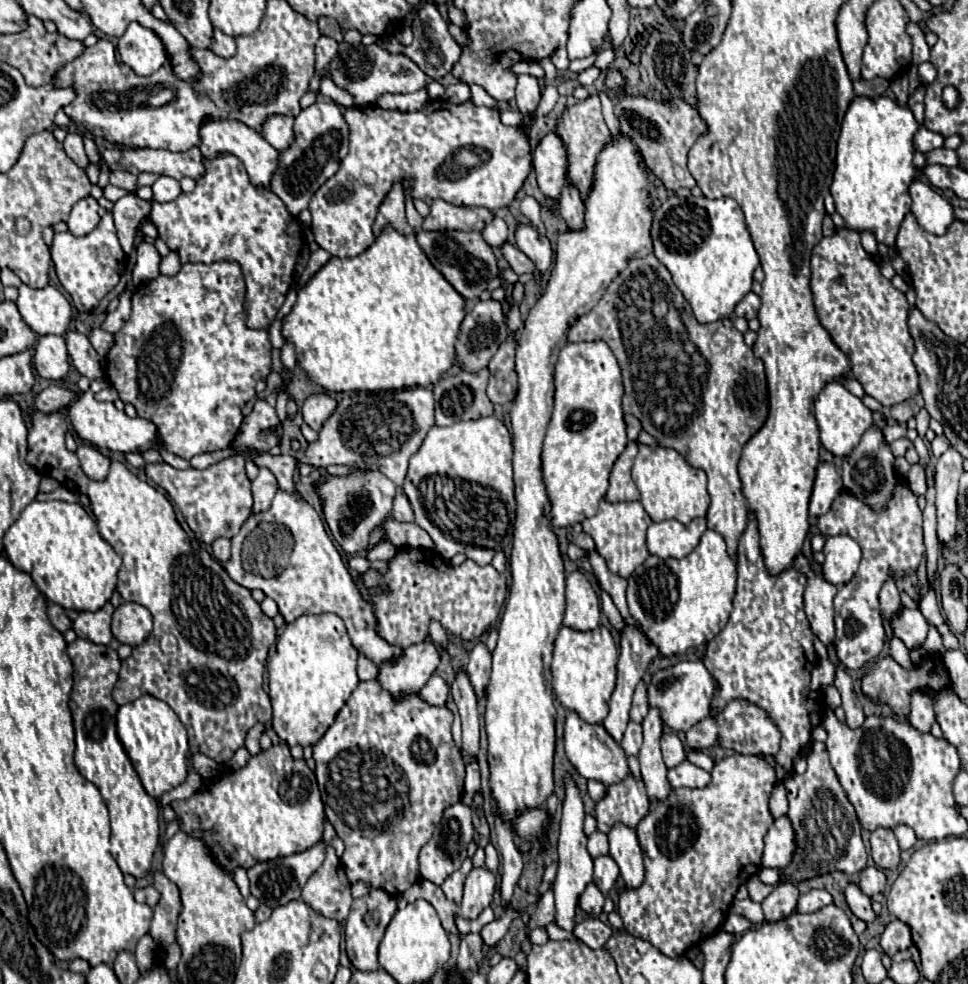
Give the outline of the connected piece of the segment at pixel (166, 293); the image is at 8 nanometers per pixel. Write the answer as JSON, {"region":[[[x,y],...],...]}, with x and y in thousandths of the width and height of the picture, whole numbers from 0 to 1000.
{"region":[[[220,266],[220,268],[191,268],[185,278],[181,280],[162,280],[150,291],[144,291],[137,297],[137,313],[135,323],[127,329],[127,333],[119,339],[119,350],[111,358],[111,384],[123,398],[123,404],[127,409],[135,409],[142,415],[142,423],[154,425],[162,431],[164,445],[168,447],[170,455],[191,467],[197,467],[201,461],[208,459],[222,459],[241,449],[241,443],[245,443],[245,435],[251,429],[251,413],[263,402],[263,390],[272,386],[280,378],[280,348],[278,337],[272,333],[257,333],[253,329],[253,287],[249,272],[239,266]]]}

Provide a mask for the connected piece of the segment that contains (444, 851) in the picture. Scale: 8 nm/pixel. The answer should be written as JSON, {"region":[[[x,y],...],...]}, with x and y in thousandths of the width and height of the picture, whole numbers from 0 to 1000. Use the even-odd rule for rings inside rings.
{"region":[[[476,813],[468,819],[464,819],[458,825],[456,835],[449,839],[447,852],[435,862],[433,866],[433,880],[435,890],[447,898],[458,898],[462,890],[466,890],[470,884],[476,882],[478,874],[482,872],[482,858],[489,854],[489,837],[487,837],[487,821],[480,819]]]}

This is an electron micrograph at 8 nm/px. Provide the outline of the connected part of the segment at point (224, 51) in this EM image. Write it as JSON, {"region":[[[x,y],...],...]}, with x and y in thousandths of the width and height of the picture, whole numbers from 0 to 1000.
{"region":[[[222,30],[222,33],[220,33],[220,39],[218,39],[218,51],[220,51],[224,57],[239,59],[239,57],[243,55],[243,39],[232,37],[228,30]]]}

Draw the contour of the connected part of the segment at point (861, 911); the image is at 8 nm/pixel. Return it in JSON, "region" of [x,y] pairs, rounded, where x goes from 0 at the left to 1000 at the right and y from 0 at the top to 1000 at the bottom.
{"region":[[[877,896],[873,900],[873,913],[875,913],[875,919],[877,919],[879,927],[887,935],[892,935],[896,939],[900,939],[904,935],[904,927],[900,925],[900,913],[889,907],[889,902],[887,902],[885,896]]]}

